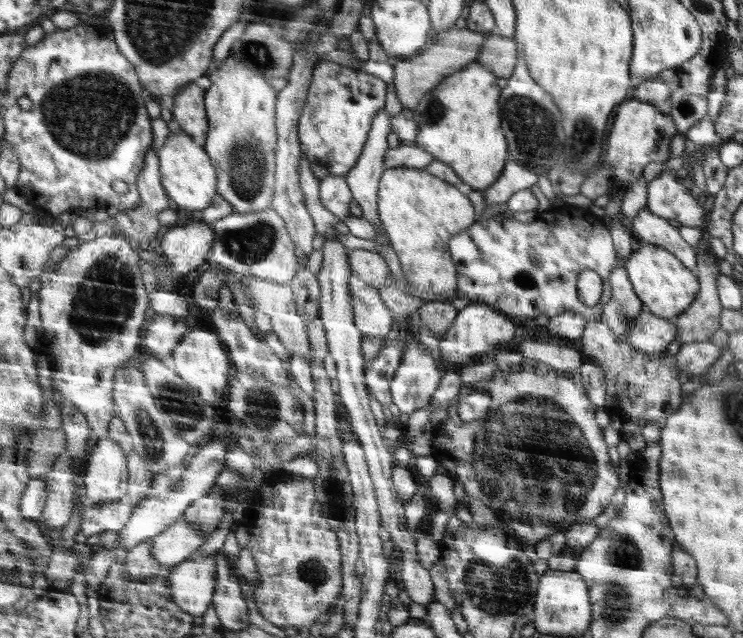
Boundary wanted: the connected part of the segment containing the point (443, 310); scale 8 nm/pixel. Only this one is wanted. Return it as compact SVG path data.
M450 299L424 302L416 311L420 315L421 324L428 326L438 340L452 326L457 315Z

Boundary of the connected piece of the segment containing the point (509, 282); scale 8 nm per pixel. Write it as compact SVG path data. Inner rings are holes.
M565 204L563 206L555 206L553 209L548 210L546 213L539 215L534 221L528 223L522 223L512 218L505 218L502 214L497 214L495 217L488 218L486 220L479 219L478 222L474 222L462 233L458 233L458 238L454 238L454 242L449 242L449 249L454 250L454 261L458 262L458 290L460 296L464 297L469 303L484 303L488 306L492 306L494 309L502 310L503 313L510 314L511 317L519 318L538 318L538 316L549 315L554 316L558 313L576 312L581 314L587 321L596 321L601 319L602 306L610 300L610 281L608 276L614 268L618 268L619 258L617 258L616 246L620 243L615 241L610 234L610 226L606 225L606 216L597 217L591 211L590 208L579 208L574 205ZM584 268L590 268L602 277L602 298L598 300L598 304L594 306L586 306L580 298L578 298L578 275Z

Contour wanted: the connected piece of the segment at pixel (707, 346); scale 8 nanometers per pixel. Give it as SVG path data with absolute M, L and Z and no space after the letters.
M711 341L683 344L676 354L678 366L686 377L705 374L719 356L722 356L722 347Z

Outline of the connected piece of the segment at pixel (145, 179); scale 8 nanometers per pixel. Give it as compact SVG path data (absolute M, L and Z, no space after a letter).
M154 145L150 147L145 169L142 170L139 189L142 193L142 202L138 204L138 207L132 210L121 211L116 216L118 219L118 231L123 231L123 234L125 232L128 240L136 240L142 247L150 248L155 238L158 238L160 230L162 230L162 225L160 224L160 220L158 220L158 214L162 210L174 207L163 184L160 155L159 151L156 151L156 148L154 148Z

